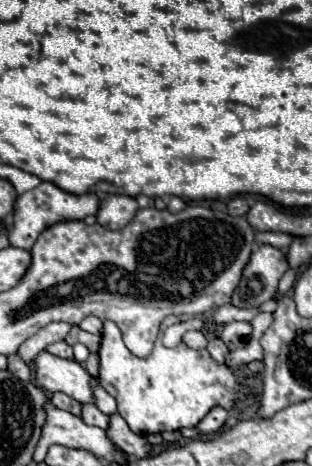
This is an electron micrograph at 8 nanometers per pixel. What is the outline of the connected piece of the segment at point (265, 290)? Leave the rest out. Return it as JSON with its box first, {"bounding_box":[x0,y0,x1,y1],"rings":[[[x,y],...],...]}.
{"bounding_box":[232,244,288,308],"rings":[[[268,244],[258,246],[242,270],[240,284],[232,294],[232,304],[236,308],[258,308],[276,294],[278,280],[286,270],[288,262],[284,262],[284,252]]]}

